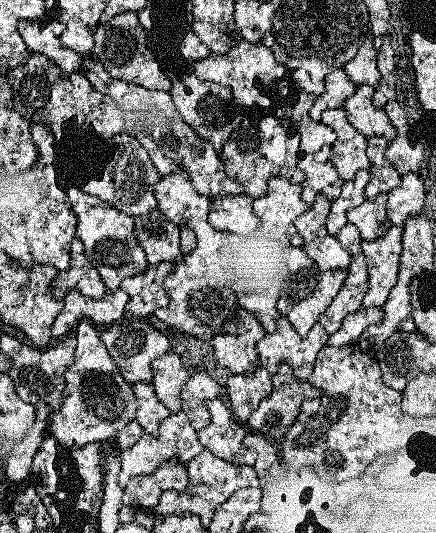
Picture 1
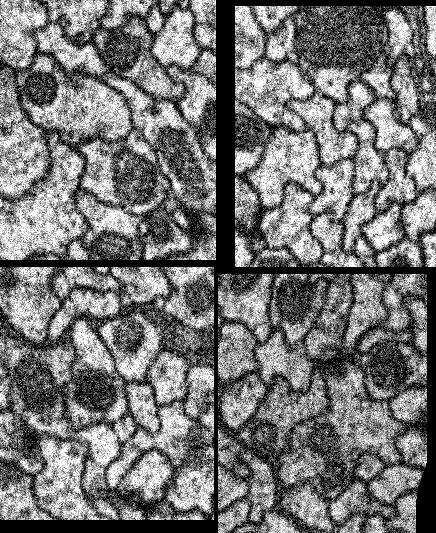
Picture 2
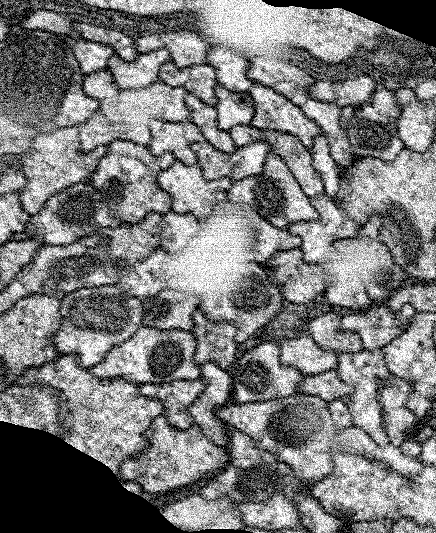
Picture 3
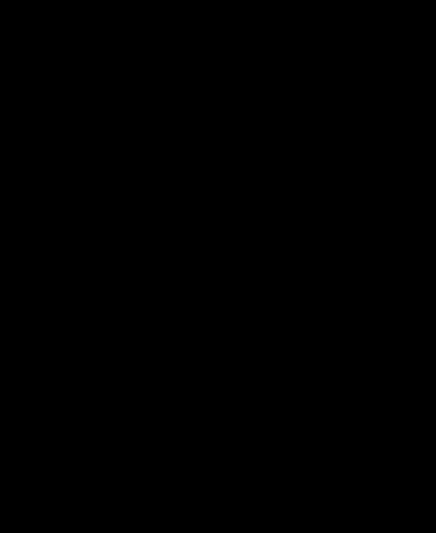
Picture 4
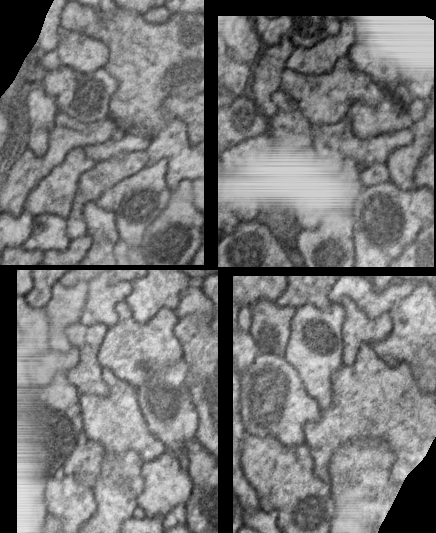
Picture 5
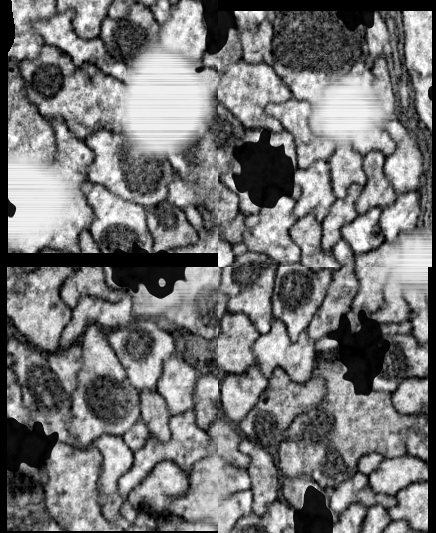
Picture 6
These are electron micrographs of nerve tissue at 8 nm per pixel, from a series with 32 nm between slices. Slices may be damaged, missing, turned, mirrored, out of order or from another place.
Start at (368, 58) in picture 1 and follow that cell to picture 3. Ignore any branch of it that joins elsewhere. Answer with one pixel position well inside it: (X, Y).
(93, 56)

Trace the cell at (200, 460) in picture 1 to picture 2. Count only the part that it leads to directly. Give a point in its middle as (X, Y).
(194, 486)

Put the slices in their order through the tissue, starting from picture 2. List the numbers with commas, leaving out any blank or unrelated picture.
2, 6, 5, 3, 1

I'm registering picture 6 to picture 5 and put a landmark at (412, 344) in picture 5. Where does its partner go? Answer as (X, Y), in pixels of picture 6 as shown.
(34, 289)

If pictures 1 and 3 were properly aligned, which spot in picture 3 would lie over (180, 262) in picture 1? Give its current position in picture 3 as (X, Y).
(199, 300)

